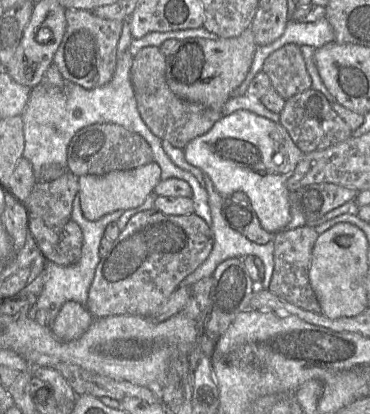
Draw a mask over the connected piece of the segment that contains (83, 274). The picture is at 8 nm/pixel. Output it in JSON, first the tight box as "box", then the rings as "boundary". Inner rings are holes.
{"box":[28,193,124,318],"boundary":[[[79,193],[74,198],[71,212],[71,220],[78,224],[83,234],[83,245],[81,256],[77,263],[70,266],[59,266],[52,262],[45,263],[45,283],[42,292],[37,297],[36,303],[30,308],[28,318],[36,318],[36,312],[40,309],[45,309],[50,312],[50,309],[60,310],[61,307],[68,301],[75,301],[83,306],[86,306],[88,299],[89,288],[92,284],[97,265],[100,262],[99,246],[101,239],[104,236],[105,229],[108,224],[117,222],[124,210],[117,210],[109,213],[97,221],[87,220],[81,210]]]}

